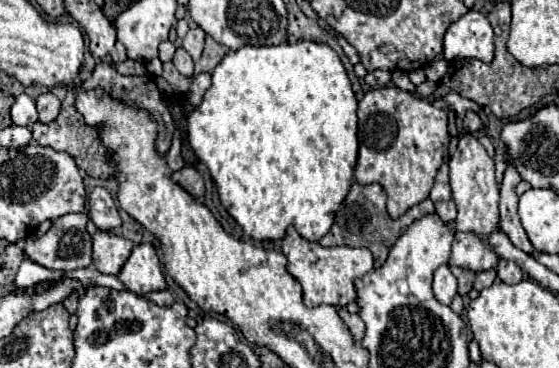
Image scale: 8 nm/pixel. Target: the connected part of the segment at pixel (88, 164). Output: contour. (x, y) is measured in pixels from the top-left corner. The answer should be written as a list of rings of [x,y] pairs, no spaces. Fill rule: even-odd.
[[[69,91],[67,97],[63,99],[61,113],[59,113],[59,117],[57,117],[53,123],[43,125],[43,123],[37,121],[37,123],[33,125],[33,129],[31,129],[31,131],[33,131],[33,139],[35,139],[39,145],[53,147],[55,151],[65,151],[65,153],[69,153],[69,155],[75,159],[77,167],[83,169],[87,175],[107,179],[107,177],[111,177],[111,175],[115,173],[115,167],[105,161],[107,149],[103,147],[103,143],[99,143],[97,131],[91,129],[91,127],[85,127],[85,123],[81,121],[81,117],[77,115],[77,111],[75,111],[75,107],[73,107],[73,101],[75,101],[73,91]],[[99,151],[101,151],[101,153],[99,153]]]

